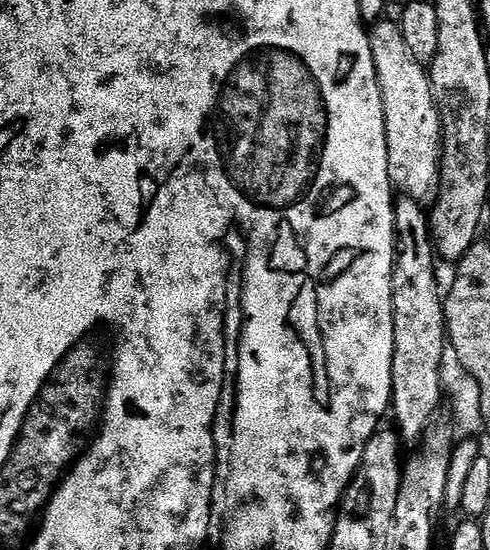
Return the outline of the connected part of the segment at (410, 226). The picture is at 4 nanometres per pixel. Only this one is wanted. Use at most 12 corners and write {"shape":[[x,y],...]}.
{"shape":[[393,204],[391,415],[416,444],[443,401],[445,301],[422,204]]}

